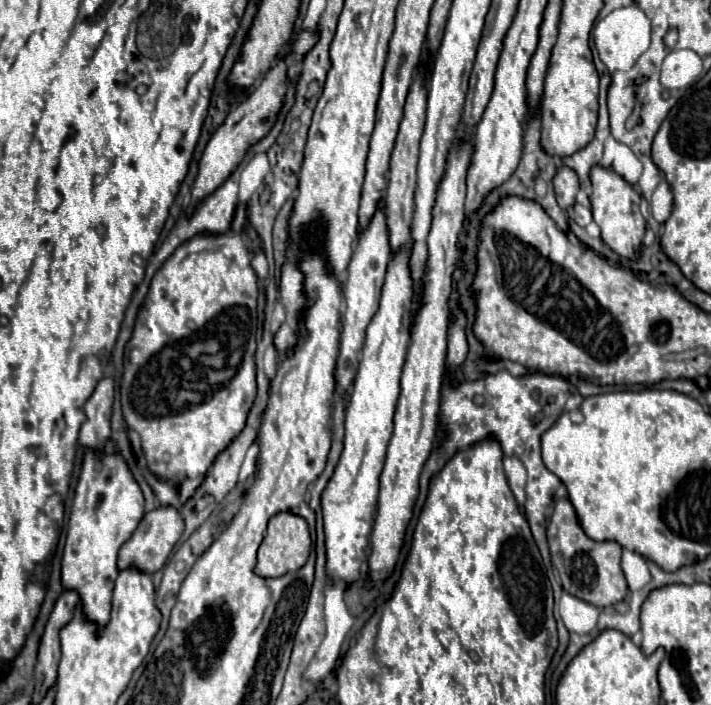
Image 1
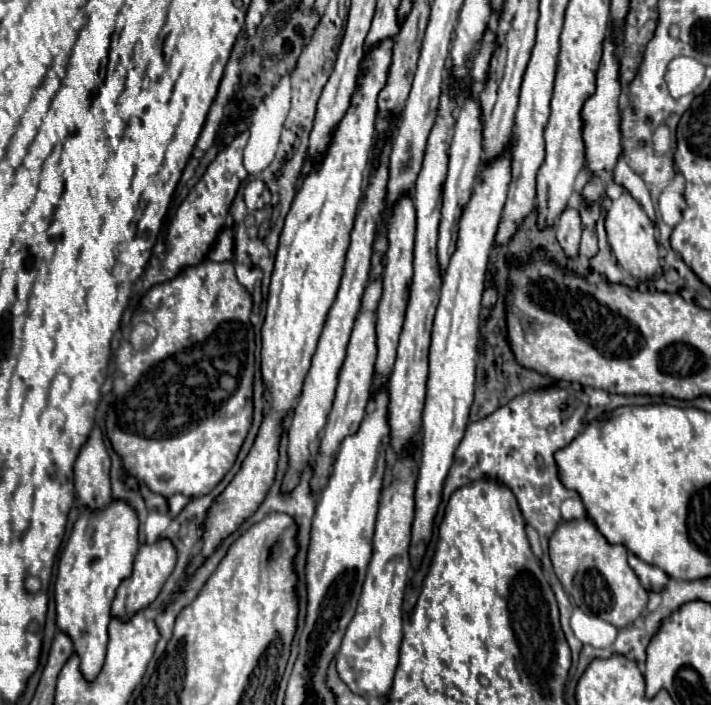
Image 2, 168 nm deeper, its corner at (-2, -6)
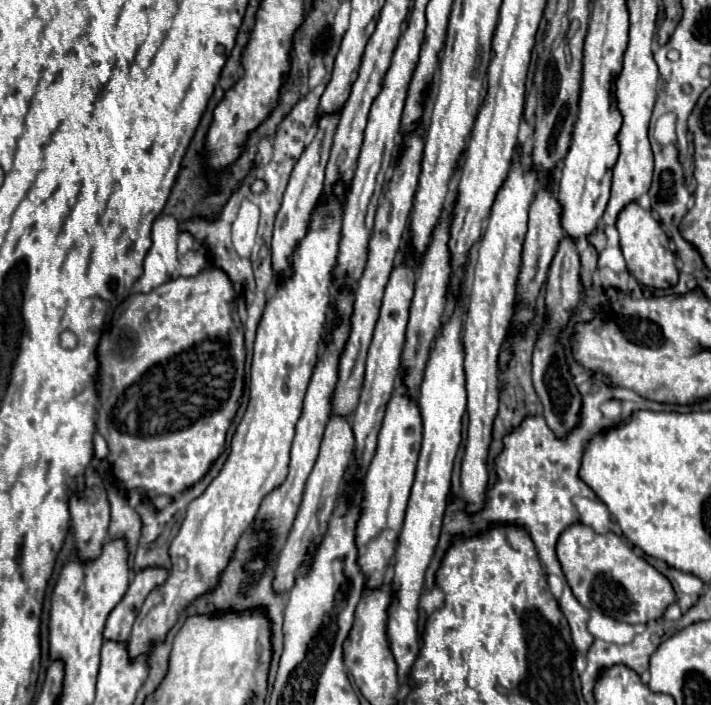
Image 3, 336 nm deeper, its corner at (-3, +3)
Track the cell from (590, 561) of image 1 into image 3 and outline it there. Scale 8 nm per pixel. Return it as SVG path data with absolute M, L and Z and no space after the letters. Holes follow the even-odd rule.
M572 523L556 543L558 561L574 597L586 607L624 623L646 623L662 617L664 609L676 601L670 581L648 561L638 557L616 533L596 533L584 523Z

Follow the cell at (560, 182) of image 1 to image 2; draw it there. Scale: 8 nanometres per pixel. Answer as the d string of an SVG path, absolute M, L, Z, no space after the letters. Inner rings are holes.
M567 208L559 222L557 222L557 242L561 244L563 252L573 258L579 254L579 240L581 240L581 218L575 208Z

